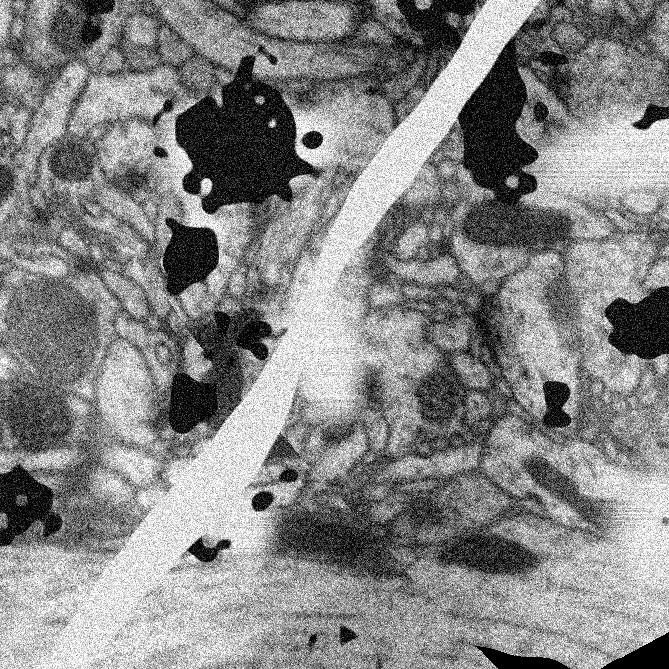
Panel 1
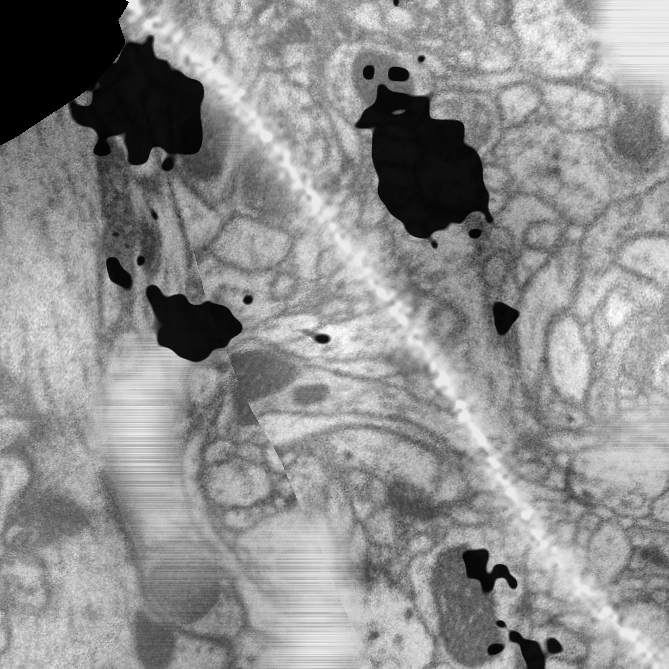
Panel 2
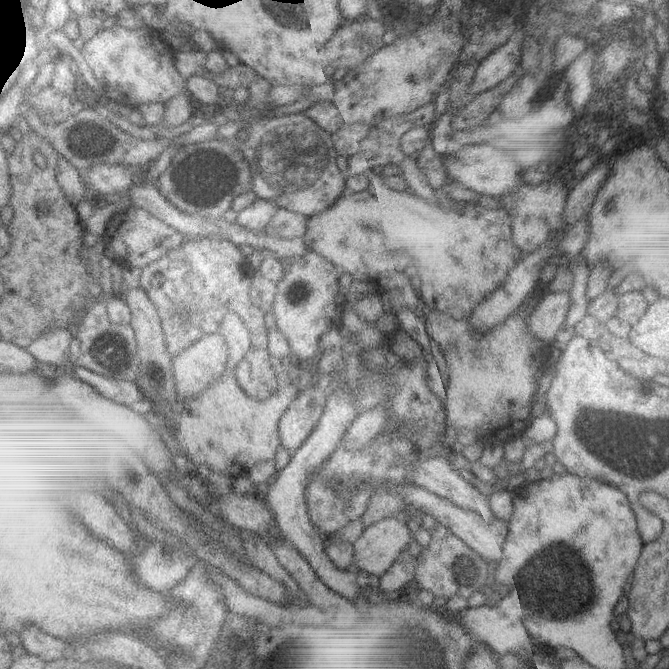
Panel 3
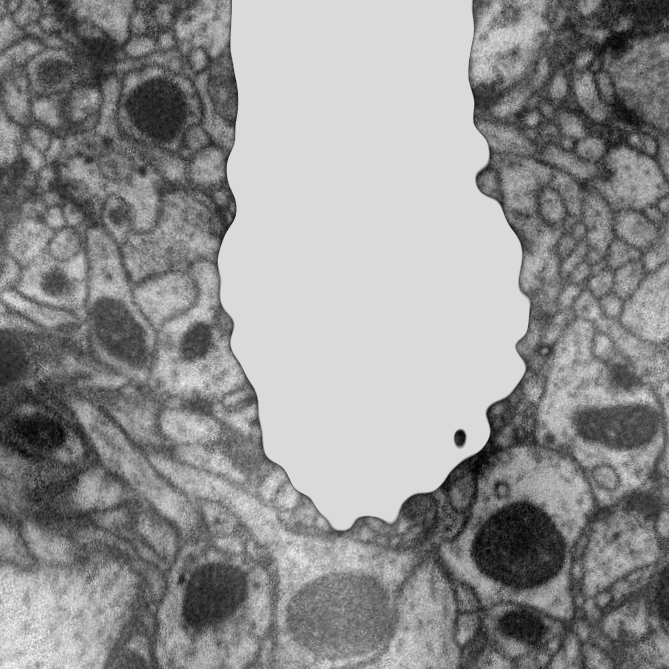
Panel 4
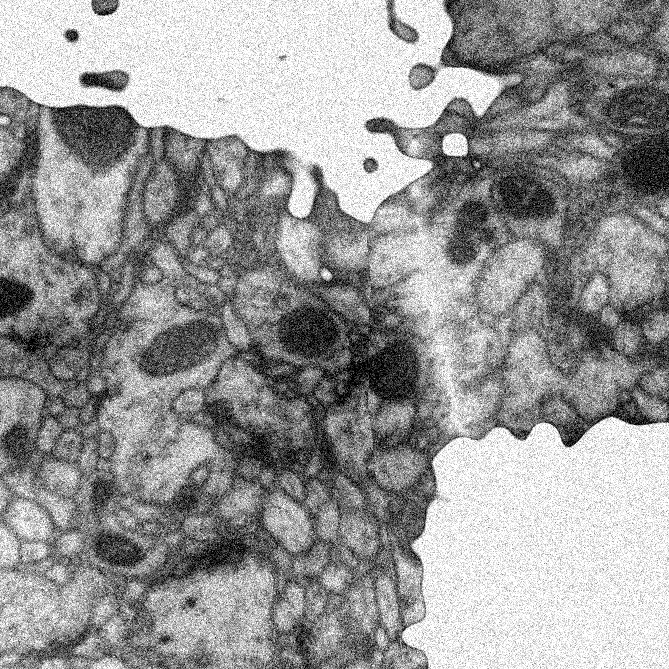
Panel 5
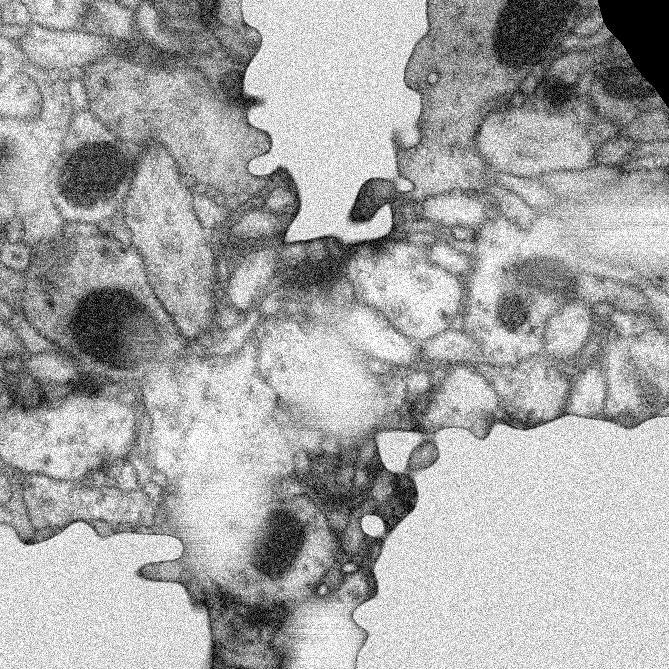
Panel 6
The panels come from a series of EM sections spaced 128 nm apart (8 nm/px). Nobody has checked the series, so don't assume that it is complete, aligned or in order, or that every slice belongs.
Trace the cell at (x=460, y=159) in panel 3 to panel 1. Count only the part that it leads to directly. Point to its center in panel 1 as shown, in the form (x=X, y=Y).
(x=326, y=20)

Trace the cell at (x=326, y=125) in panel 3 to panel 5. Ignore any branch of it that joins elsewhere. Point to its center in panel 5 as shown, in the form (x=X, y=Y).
(x=386, y=602)

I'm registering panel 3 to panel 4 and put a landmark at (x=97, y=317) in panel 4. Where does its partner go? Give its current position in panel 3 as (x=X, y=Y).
(x=139, y=382)

